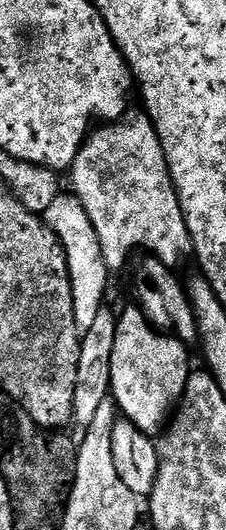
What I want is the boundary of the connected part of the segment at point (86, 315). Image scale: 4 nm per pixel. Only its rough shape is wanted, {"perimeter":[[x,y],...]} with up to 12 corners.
{"perimeter":[[69,192],[44,207],[70,261],[78,327],[92,327],[105,298],[105,261],[83,204]]}

